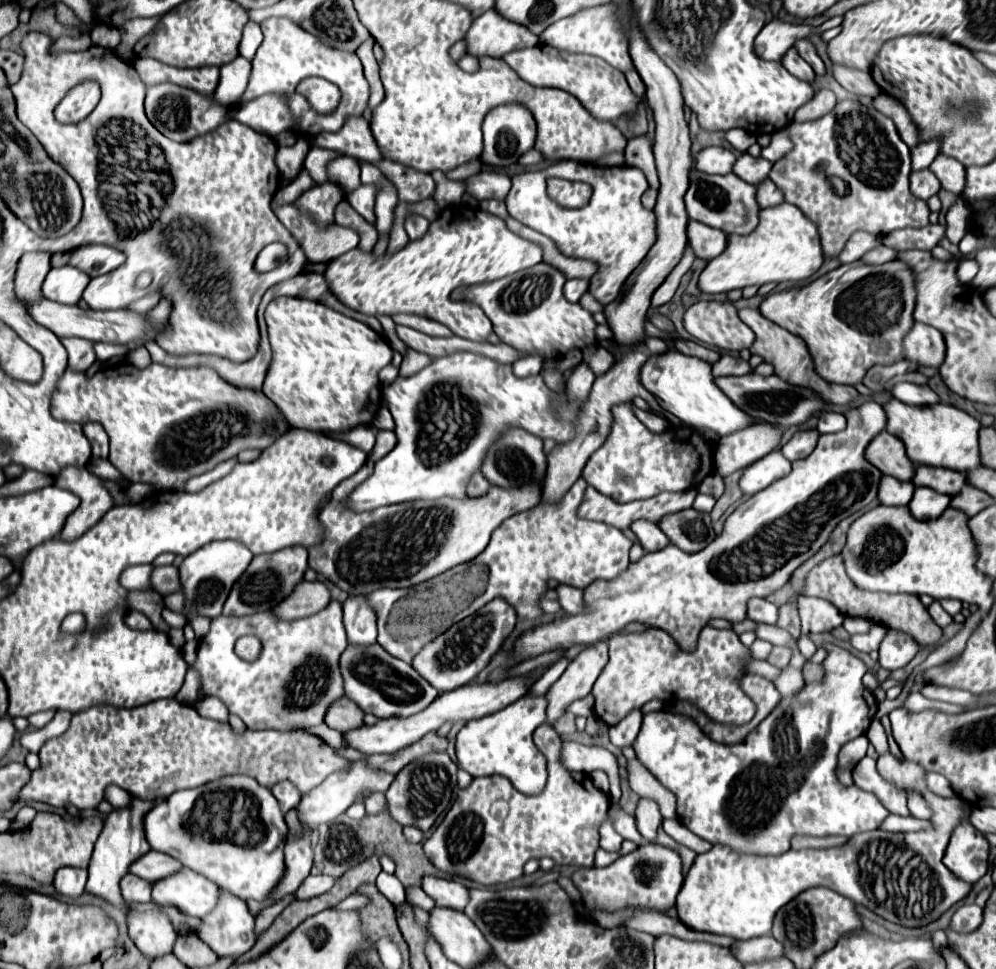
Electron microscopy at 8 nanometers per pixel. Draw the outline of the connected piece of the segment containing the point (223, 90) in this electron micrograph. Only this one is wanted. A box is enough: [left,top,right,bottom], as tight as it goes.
[214,56,252,107]

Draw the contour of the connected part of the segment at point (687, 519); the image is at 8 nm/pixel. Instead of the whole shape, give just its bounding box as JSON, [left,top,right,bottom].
[658,509,716,553]

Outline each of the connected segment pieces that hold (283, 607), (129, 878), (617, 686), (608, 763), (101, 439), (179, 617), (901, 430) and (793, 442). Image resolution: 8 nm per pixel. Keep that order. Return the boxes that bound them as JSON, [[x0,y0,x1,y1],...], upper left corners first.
[[274,581,330,619],[122,875,152,903],[592,625,756,725],[560,741,618,775],[83,422,109,457],[162,609,184,629],[884,399,980,471],[780,431,820,461]]

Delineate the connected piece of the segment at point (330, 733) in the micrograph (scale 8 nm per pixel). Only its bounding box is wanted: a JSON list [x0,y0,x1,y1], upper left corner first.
[306,725,346,749]

